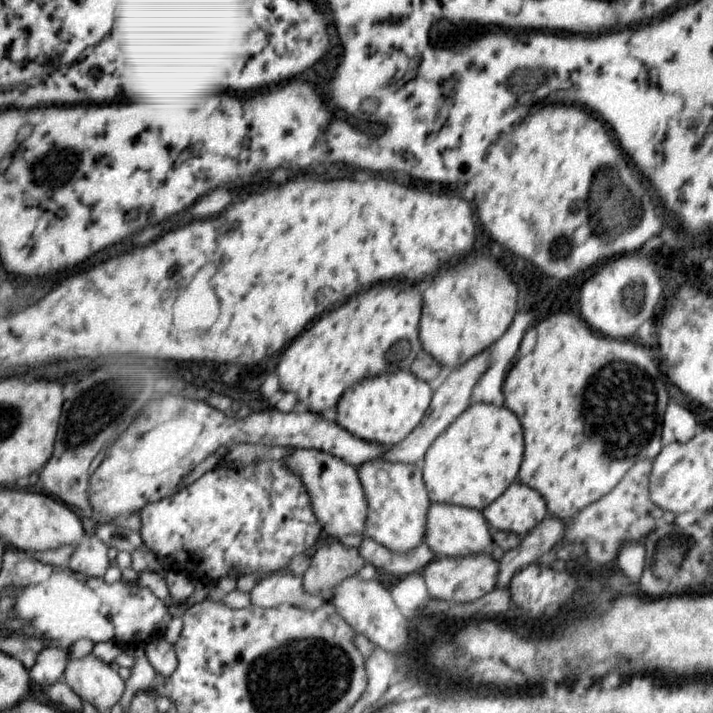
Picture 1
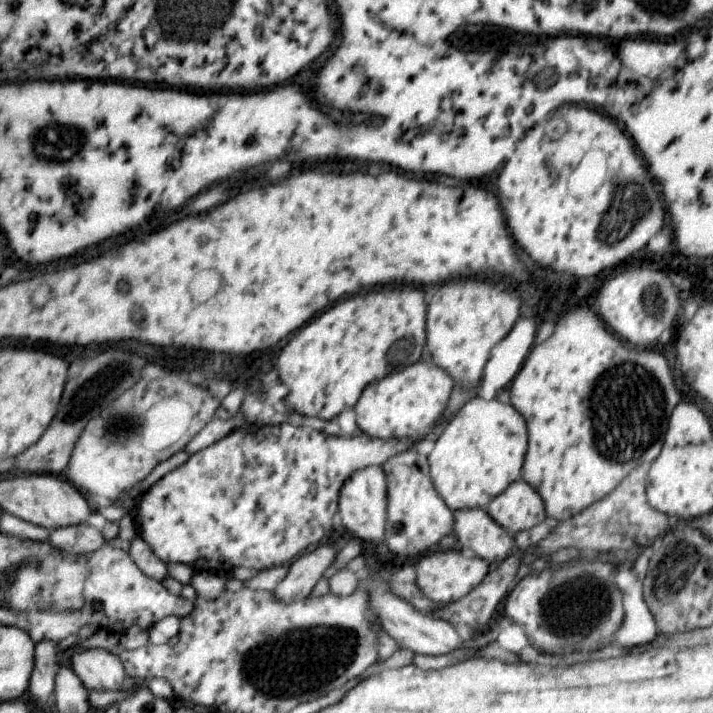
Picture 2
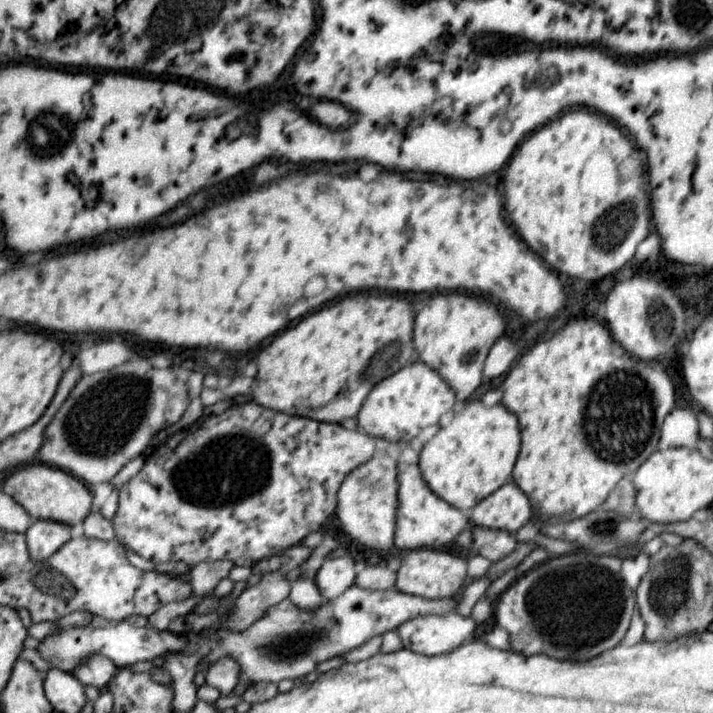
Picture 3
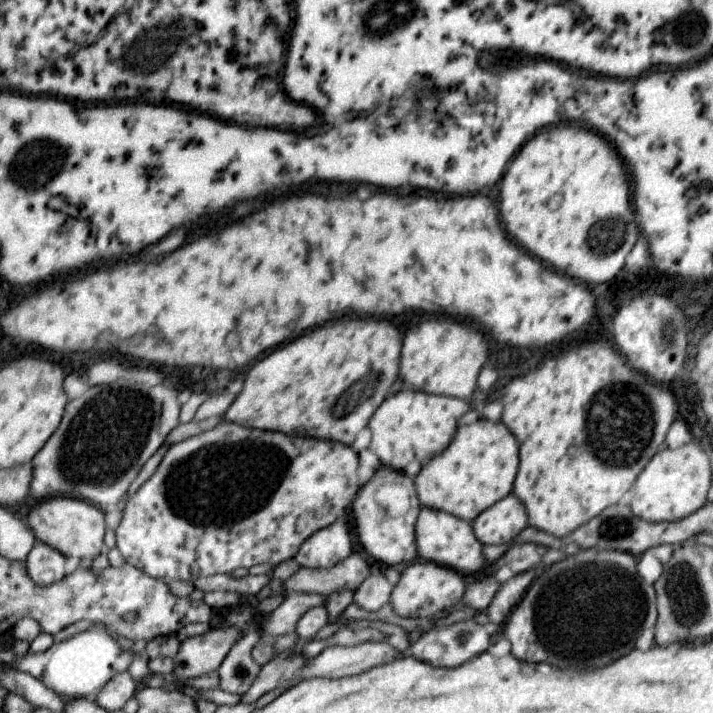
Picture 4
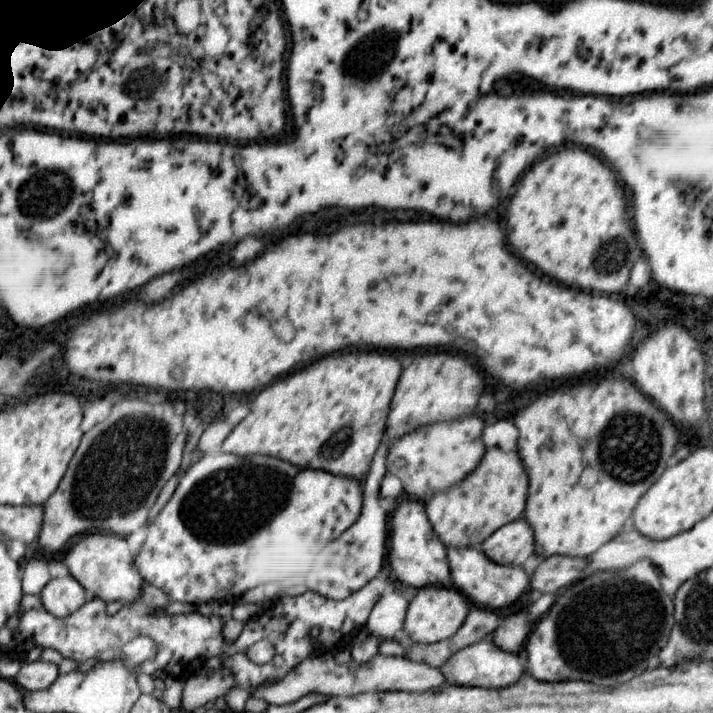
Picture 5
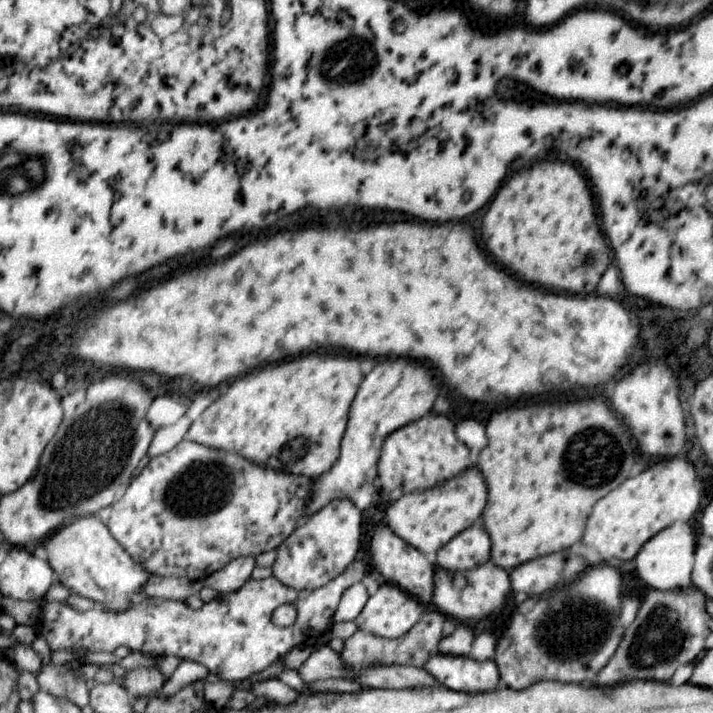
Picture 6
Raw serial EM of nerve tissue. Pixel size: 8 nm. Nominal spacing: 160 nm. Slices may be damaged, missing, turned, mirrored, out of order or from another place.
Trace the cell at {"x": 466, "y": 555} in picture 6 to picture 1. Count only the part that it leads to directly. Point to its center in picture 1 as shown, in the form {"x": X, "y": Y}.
{"x": 520, "y": 509}

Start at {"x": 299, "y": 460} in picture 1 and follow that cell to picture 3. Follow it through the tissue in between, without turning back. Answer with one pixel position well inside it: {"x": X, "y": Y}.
{"x": 366, "y": 508}

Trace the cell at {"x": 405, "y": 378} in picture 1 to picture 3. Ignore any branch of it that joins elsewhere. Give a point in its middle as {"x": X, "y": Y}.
{"x": 416, "y": 396}

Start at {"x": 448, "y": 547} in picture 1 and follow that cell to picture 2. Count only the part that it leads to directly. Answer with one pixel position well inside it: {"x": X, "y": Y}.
{"x": 475, "y": 530}

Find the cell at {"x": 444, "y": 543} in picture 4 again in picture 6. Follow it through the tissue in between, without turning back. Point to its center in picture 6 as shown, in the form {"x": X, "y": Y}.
{"x": 470, "y": 596}

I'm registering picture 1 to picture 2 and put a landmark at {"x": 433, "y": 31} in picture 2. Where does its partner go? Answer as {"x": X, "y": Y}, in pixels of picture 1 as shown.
{"x": 409, "y": 44}

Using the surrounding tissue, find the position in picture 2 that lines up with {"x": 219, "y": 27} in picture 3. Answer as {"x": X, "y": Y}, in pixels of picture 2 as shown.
{"x": 211, "y": 41}

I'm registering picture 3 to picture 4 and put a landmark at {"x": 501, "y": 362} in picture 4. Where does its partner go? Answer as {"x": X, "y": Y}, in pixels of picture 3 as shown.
{"x": 499, "y": 357}

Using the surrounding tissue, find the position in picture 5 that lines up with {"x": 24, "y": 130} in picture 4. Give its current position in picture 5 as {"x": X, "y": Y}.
{"x": 33, "y": 158}

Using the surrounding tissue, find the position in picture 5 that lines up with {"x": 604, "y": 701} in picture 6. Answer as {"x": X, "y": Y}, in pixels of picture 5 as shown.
{"x": 643, "y": 700}

